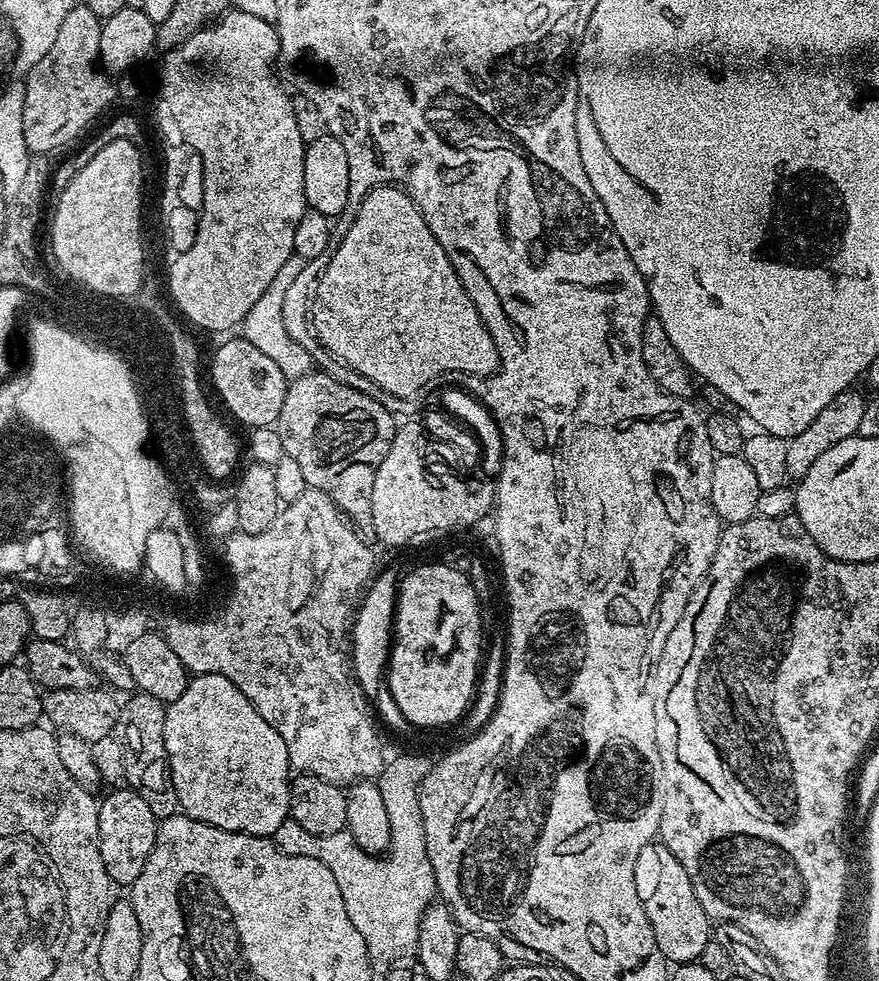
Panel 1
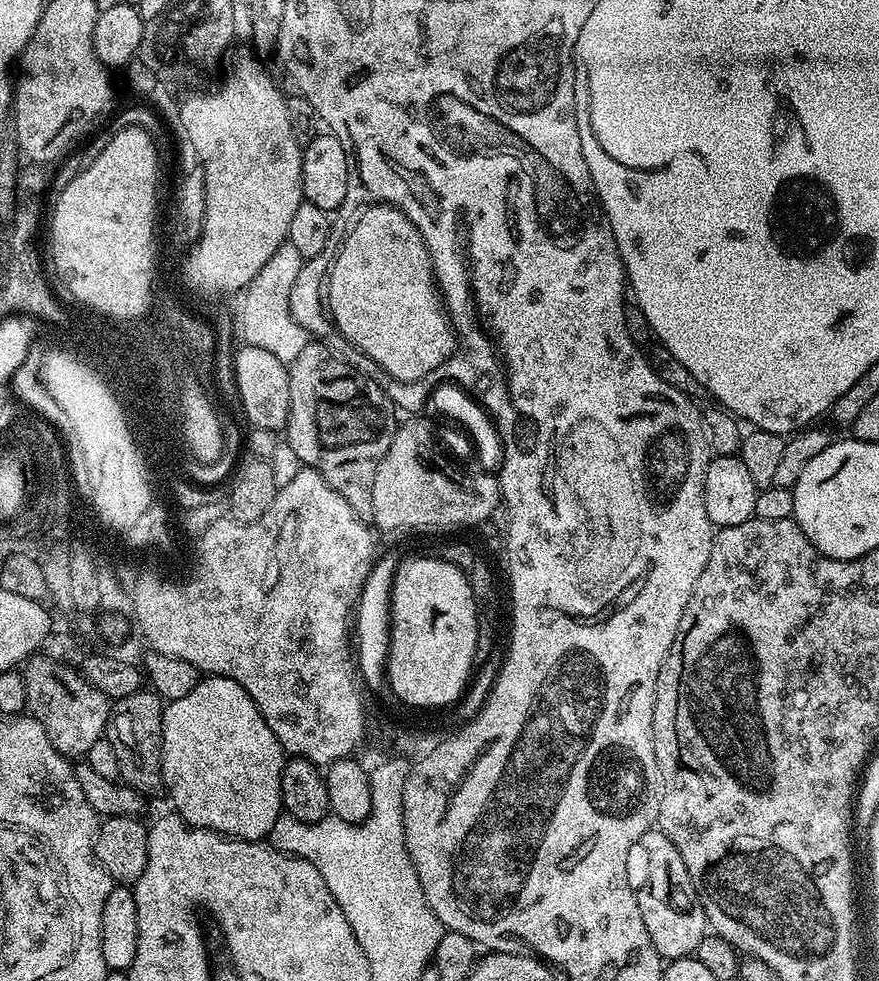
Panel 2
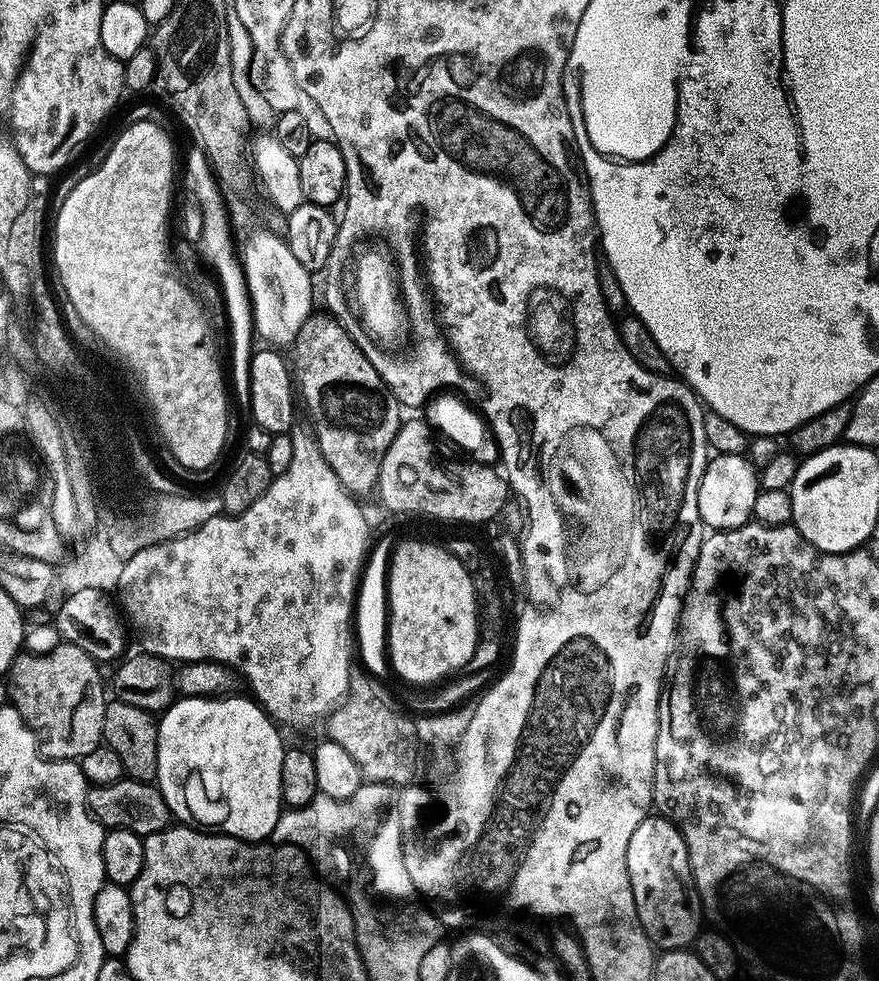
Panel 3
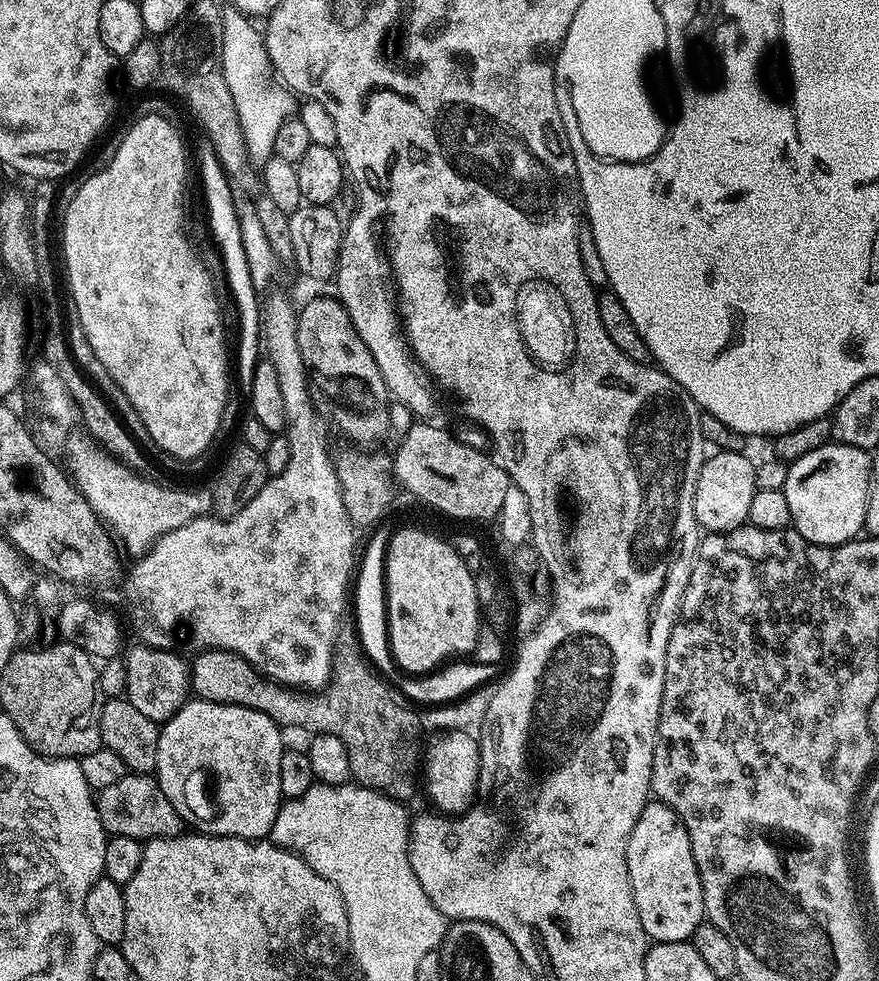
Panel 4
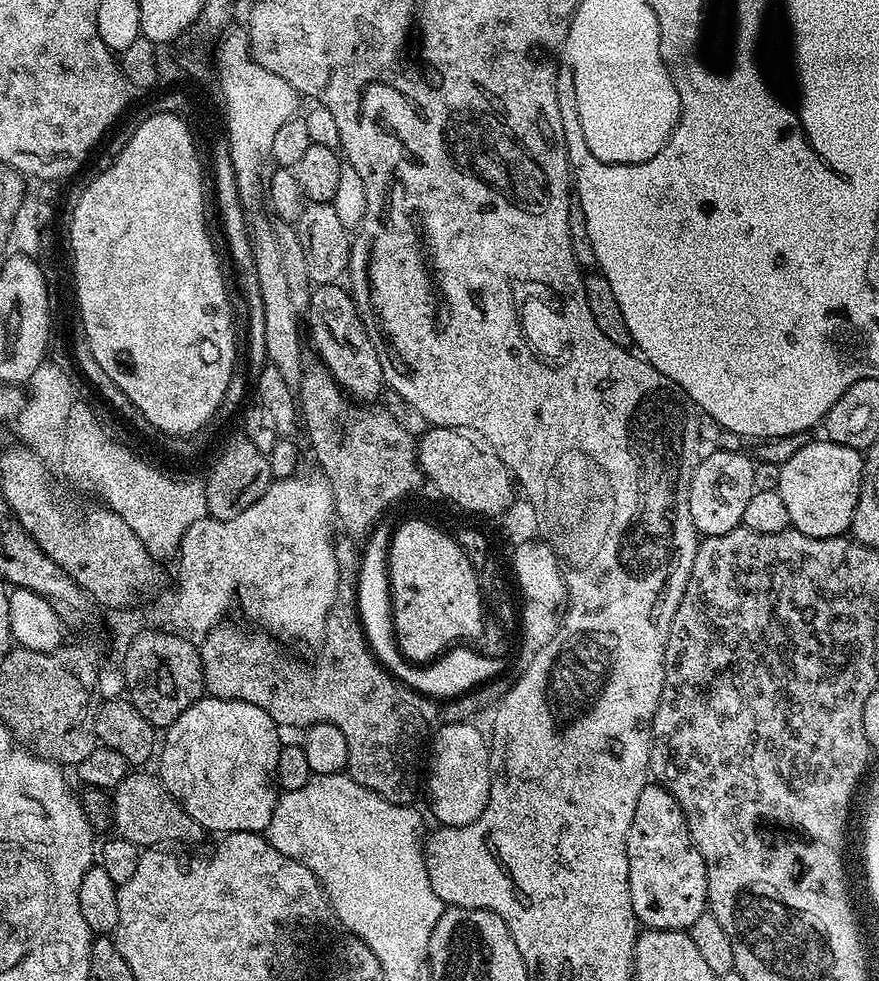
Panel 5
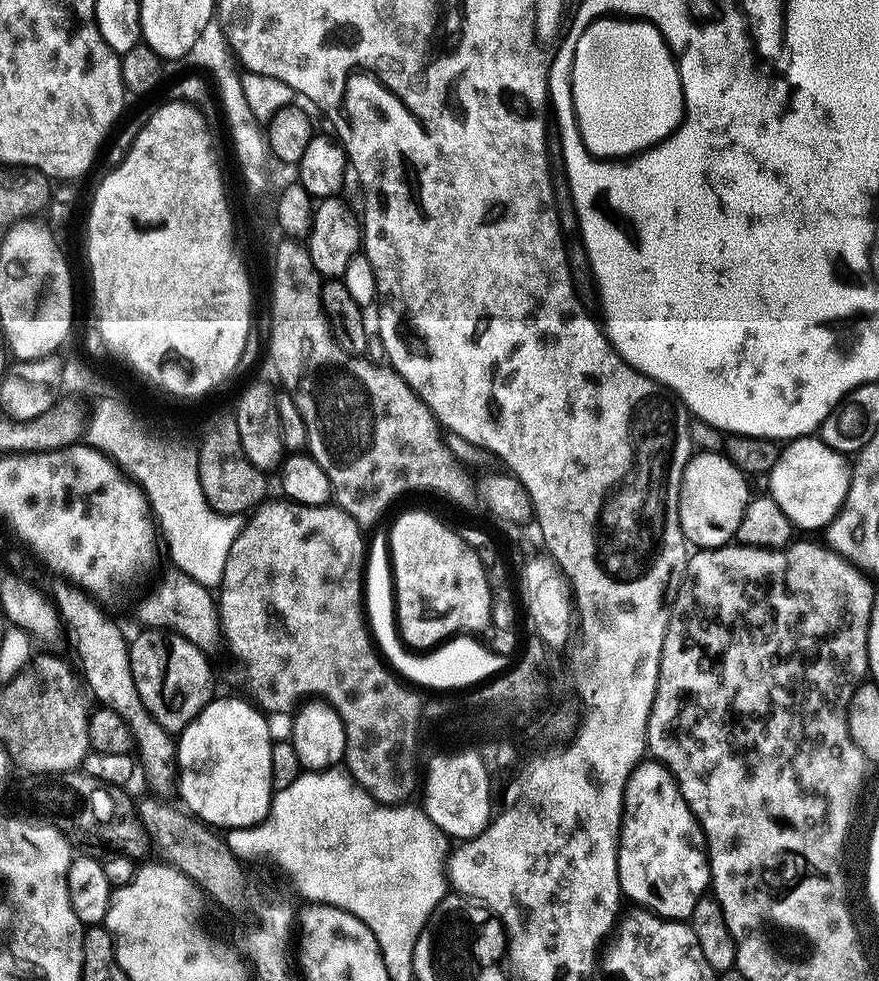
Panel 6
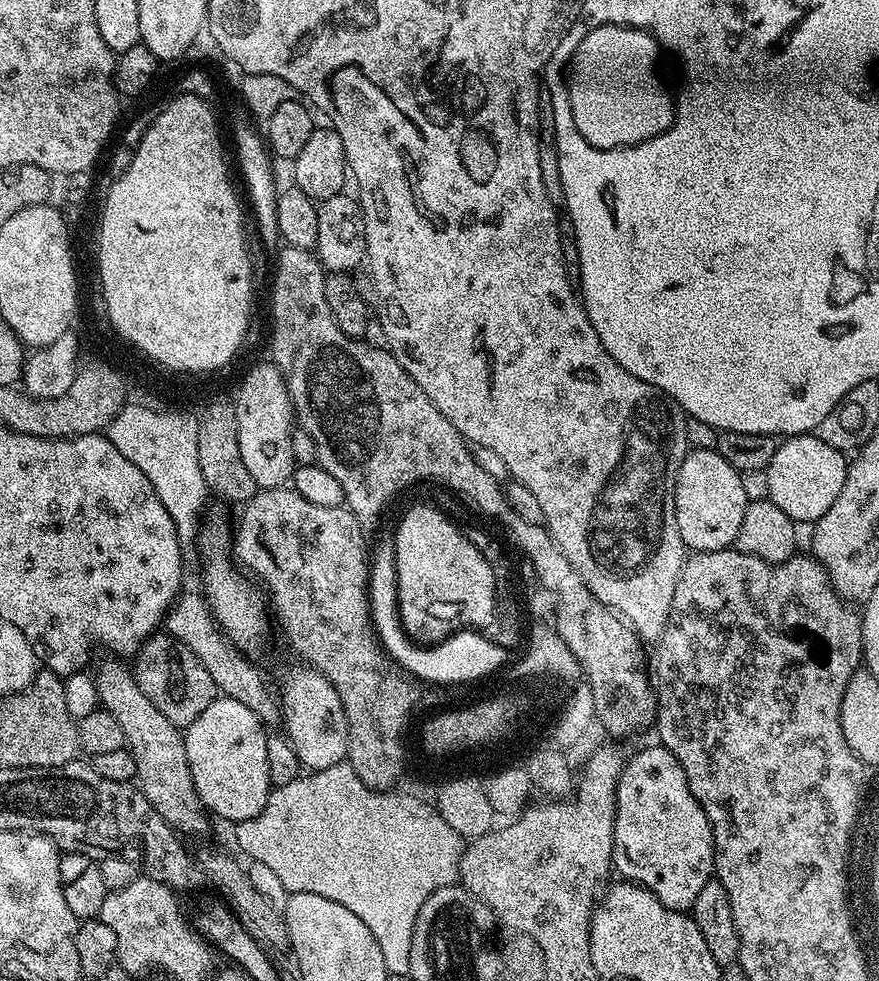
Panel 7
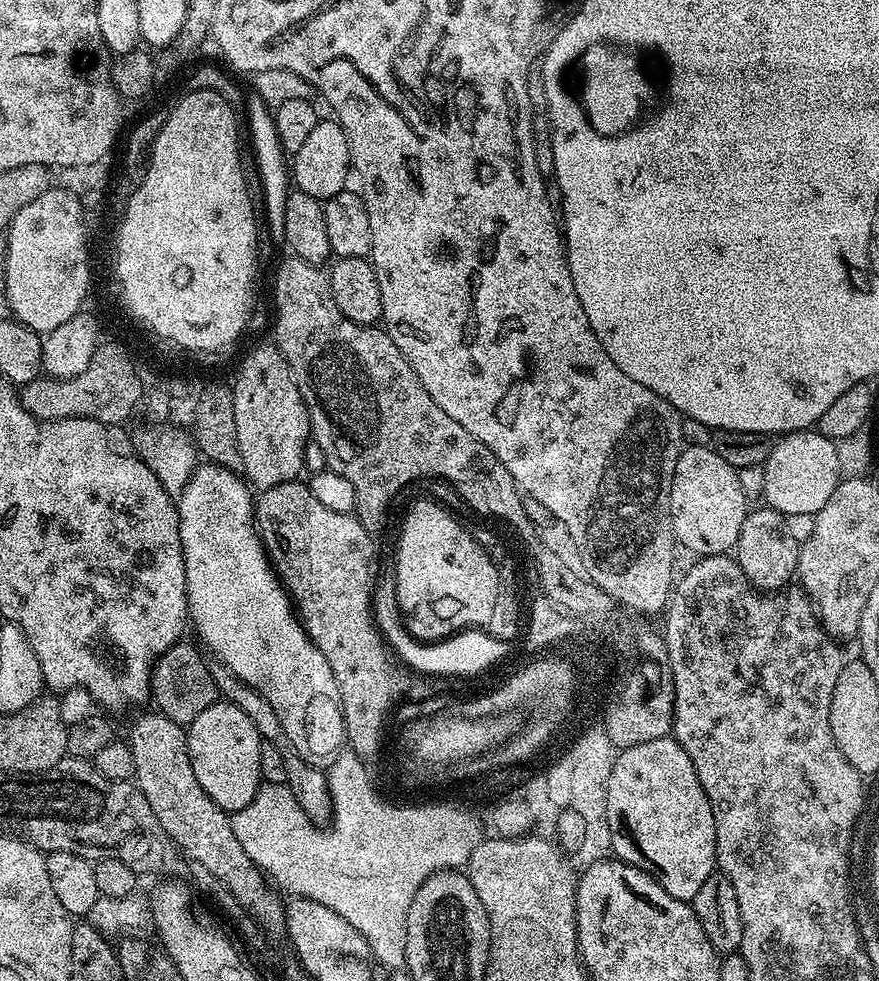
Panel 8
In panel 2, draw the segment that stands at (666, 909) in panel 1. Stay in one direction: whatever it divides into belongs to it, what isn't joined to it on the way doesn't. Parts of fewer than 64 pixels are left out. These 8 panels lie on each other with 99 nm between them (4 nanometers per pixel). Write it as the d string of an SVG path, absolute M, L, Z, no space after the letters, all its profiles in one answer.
M658 830L642 834L642 838L630 846L626 870L630 890L638 902L638 914L642 914L642 922L646 925L646 934L650 934L650 942L654 942L654 950L658 950L665 961L692 956L698 942L702 942L709 931L709 925L696 887L686 870L686 862L682 862L682 854L678 854L674 842Z

